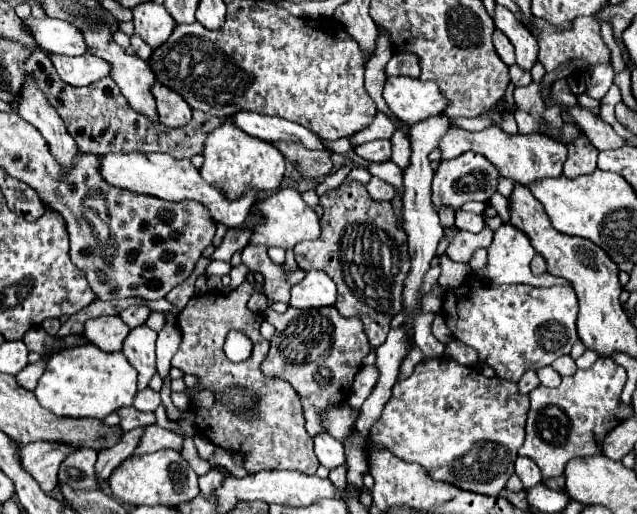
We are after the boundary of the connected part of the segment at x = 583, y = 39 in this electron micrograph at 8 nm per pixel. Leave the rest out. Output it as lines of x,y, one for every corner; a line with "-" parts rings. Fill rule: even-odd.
595,16
575,18
573,30
567,30
561,34
555,32
555,28
549,26
545,20
537,20
535,24
537,24
537,42
539,42
539,62
545,66
547,72
555,70
559,64
563,64
565,60
571,60
571,58
585,58
585,60
589,60
591,66
611,60
611,52
599,36
599,22
595,20

